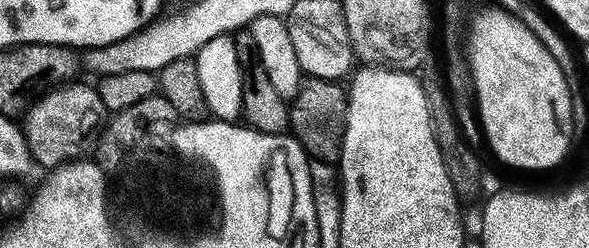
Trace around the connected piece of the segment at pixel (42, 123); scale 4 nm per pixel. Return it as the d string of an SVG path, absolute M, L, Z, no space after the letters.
M61 82L50 87L50 92L39 97L37 101L34 99L24 113L23 131L29 152L34 161L40 167L42 164L45 170L52 170L80 157L81 147L88 142L89 135L106 123L107 109L96 87L92 83L77 83Z

